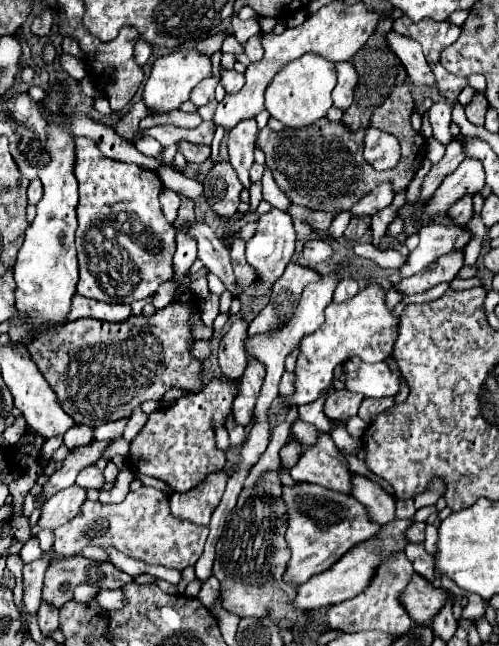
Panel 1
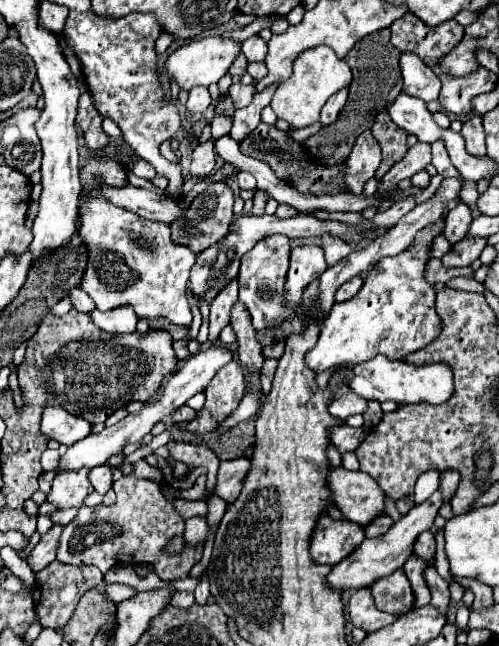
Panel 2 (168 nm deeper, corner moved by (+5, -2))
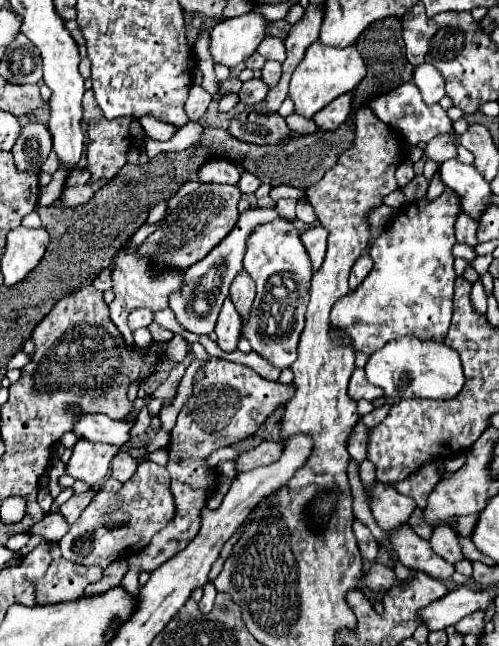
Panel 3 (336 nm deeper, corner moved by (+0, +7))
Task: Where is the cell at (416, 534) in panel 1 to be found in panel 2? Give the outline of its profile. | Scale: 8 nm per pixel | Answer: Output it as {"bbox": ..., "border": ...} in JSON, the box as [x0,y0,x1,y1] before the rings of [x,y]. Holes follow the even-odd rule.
{"bbox":[413,531,435,561],"border":[[[423,531],[423,533],[417,537],[415,545],[413,545],[413,553],[415,553],[417,557],[429,561],[429,559],[435,555],[435,537],[433,537],[433,533]]]}

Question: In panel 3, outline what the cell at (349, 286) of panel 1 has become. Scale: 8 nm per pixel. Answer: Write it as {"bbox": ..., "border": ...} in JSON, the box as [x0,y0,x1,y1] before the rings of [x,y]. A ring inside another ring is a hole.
{"bbox":[350,254,372,290],"border":[[[362,254],[356,264],[352,266],[352,272],[350,272],[350,290],[358,288],[358,284],[368,276],[368,272],[372,270],[372,258],[368,254]]]}

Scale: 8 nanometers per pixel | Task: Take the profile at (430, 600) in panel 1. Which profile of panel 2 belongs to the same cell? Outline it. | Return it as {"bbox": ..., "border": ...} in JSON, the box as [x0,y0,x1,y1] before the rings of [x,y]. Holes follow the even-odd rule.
{"bbox":[371,569,415,617],"border":[[[397,569],[397,573],[391,573],[389,577],[373,583],[371,589],[377,609],[393,613],[395,617],[401,617],[415,607],[415,595],[403,569]]]}

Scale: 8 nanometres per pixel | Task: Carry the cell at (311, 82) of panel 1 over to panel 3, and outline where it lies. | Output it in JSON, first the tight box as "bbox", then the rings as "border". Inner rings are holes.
{"bbox":[288,40,366,118],"border":[[[316,40],[314,44],[310,44],[304,60],[294,70],[288,96],[294,100],[298,114],[312,118],[318,110],[322,110],[326,104],[330,104],[336,96],[352,92],[364,80],[364,76],[366,76],[366,62],[360,56],[356,44],[350,44],[342,50],[342,48],[324,46],[322,42]]]}

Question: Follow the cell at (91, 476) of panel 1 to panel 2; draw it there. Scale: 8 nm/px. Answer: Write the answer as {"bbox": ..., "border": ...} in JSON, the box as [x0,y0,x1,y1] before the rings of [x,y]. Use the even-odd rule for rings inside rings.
{"bbox":[89,465,113,495],"border":[[[101,465],[101,467],[93,467],[89,471],[89,483],[93,485],[93,489],[101,495],[105,495],[111,489],[113,477],[111,477],[111,467],[109,465]]]}

